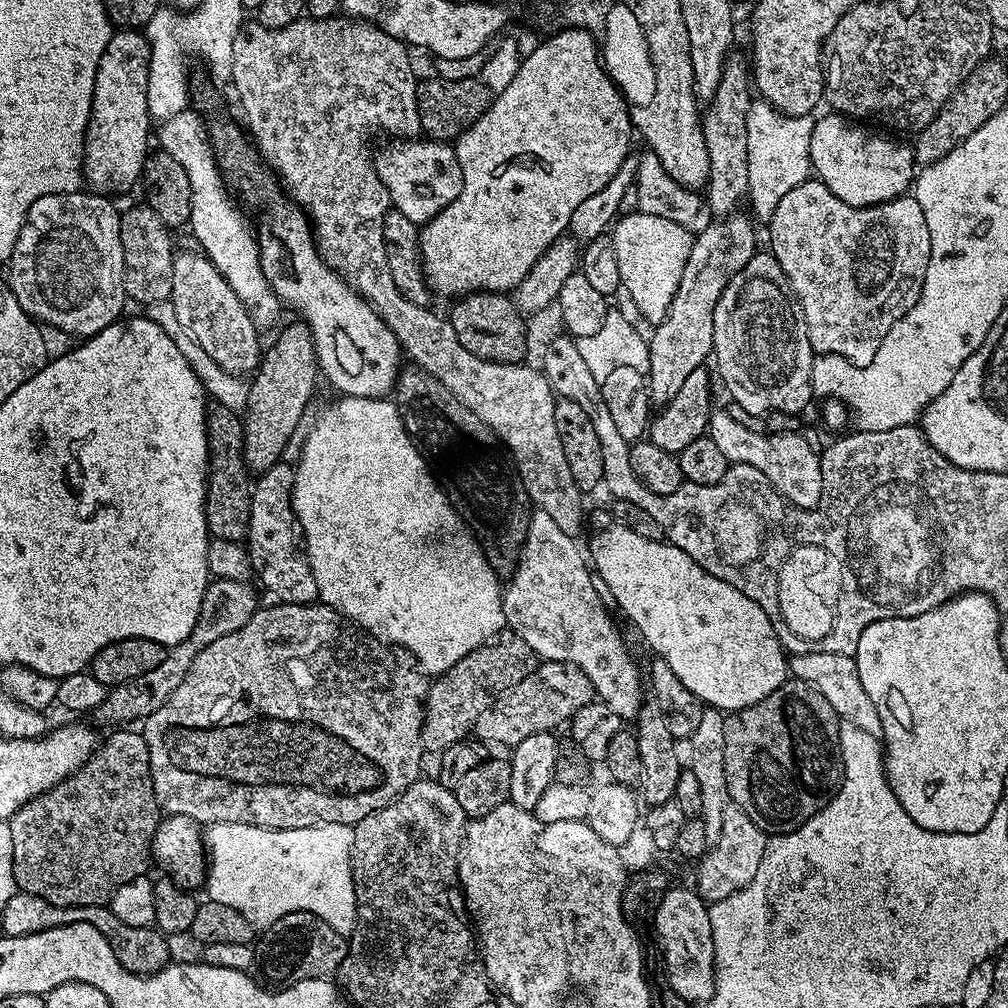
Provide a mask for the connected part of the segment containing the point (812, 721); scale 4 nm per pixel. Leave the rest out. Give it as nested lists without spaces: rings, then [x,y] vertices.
[[[795,678],[784,681],[778,690],[766,694],[754,706],[729,712],[724,717],[724,773],[728,799],[741,808],[765,834],[792,832],[818,810],[827,806],[840,787],[842,769],[838,759],[838,734],[841,721],[835,710],[806,682]]]

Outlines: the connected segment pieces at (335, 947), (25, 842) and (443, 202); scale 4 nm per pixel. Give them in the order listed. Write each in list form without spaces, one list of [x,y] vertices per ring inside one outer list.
[[[309,912],[284,913],[278,922],[263,929],[261,936],[264,937],[261,940],[259,937],[254,944],[254,964],[257,969],[260,967],[261,974],[269,980],[267,983],[276,990],[307,980],[323,980],[339,973],[348,953],[348,940],[338,934],[334,926],[326,926],[322,918]]]
[[[124,726],[112,730],[97,743],[92,757],[78,771],[60,780],[50,790],[35,796],[20,807],[8,821],[14,838],[14,882],[17,889],[29,892],[54,906],[94,908],[103,905],[118,886],[145,875],[150,865],[152,836],[162,813],[150,774],[150,740]]]
[[[404,138],[399,142],[392,142],[389,148],[382,149],[380,153],[377,151],[374,163],[378,178],[388,191],[391,207],[397,212],[406,214],[406,218],[410,218],[410,222],[414,222],[418,226],[427,224],[432,217],[437,216],[442,210],[446,210],[446,206],[450,206],[450,202],[454,202],[462,190],[464,179],[456,157],[456,149],[451,143],[443,140]]]

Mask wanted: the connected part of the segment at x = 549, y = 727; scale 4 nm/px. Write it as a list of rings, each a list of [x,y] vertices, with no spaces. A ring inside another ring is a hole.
[[[546,660],[537,663],[522,682],[508,689],[478,718],[474,729],[477,740],[489,745],[508,744],[515,746],[522,738],[530,738],[530,734],[552,732],[560,723],[571,721],[573,714],[586,704],[593,703],[594,693],[590,678],[580,668],[572,664],[563,664]]]

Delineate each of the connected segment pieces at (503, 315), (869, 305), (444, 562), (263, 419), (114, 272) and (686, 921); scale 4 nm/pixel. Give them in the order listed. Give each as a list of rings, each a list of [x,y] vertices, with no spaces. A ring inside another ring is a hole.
[[[470,292],[455,301],[450,322],[458,342],[483,360],[493,360],[499,364],[515,364],[523,361],[526,349],[526,320],[517,310],[513,301],[502,292]]]
[[[809,178],[778,202],[778,210],[774,210],[766,228],[772,243],[771,255],[779,262],[793,296],[800,303],[813,353],[838,354],[860,368],[874,362],[874,354],[878,354],[878,346],[894,322],[918,302],[926,266],[930,266],[930,229],[915,195],[905,194],[885,204],[859,208],[842,202],[819,178]]]
[[[340,396],[337,404],[332,404],[320,417],[316,420],[316,425],[308,432],[308,437],[304,440],[304,445],[300,448],[300,461],[295,461],[296,477],[294,478],[294,490],[292,491],[292,508],[296,512],[298,522],[304,531],[304,550],[308,554],[310,562],[310,570],[314,574],[314,582],[318,582],[318,600],[319,603],[330,606],[338,614],[342,614],[352,624],[358,625],[362,630],[366,630],[374,638],[378,638],[387,644],[397,644],[406,650],[410,650],[410,654],[416,656],[416,662],[421,669],[428,674],[439,674],[450,670],[450,666],[454,666],[454,662],[458,662],[462,658],[466,658],[466,654],[470,654],[478,646],[488,643],[492,637],[497,636],[499,632],[505,631],[504,622],[504,598],[502,595],[502,584],[498,579],[498,574],[488,564],[488,560],[484,557],[484,551],[480,548],[480,543],[476,541],[475,536],[468,529],[464,519],[456,513],[456,507],[448,500],[448,496],[444,489],[440,486],[440,481],[436,479],[433,469],[430,467],[429,461],[425,460],[420,449],[416,447],[416,441],[408,435],[408,431],[404,428],[404,418],[395,406],[395,403],[388,398],[358,398],[357,396]]]
[[[303,322],[288,324],[276,336],[272,345],[263,349],[260,357],[260,365],[256,367],[248,386],[248,405],[242,413],[244,426],[244,461],[248,463],[253,473],[259,474],[274,466],[281,459],[284,447],[292,440],[308,403],[312,400],[312,391],[318,381],[318,369],[316,367],[316,351],[310,330]]]
[[[91,190],[67,192],[66,194],[46,194],[42,198],[38,198],[38,202],[34,202],[34,206],[30,206],[22,230],[18,234],[18,242],[14,242],[12,257],[6,262],[8,286],[12,289],[14,298],[18,298],[22,310],[26,310],[26,314],[35,318],[41,325],[60,328],[72,338],[87,338],[98,334],[115,320],[121,319],[123,312],[120,311],[123,310],[124,304],[126,305],[123,288],[124,255],[122,254],[122,238],[120,237],[120,212],[108,200],[111,199],[107,195],[97,194]]]
[[[669,887],[656,907],[654,925],[669,990],[680,1000],[703,1002],[712,997],[716,988],[714,940],[710,930],[709,905],[699,892],[688,888]]]

